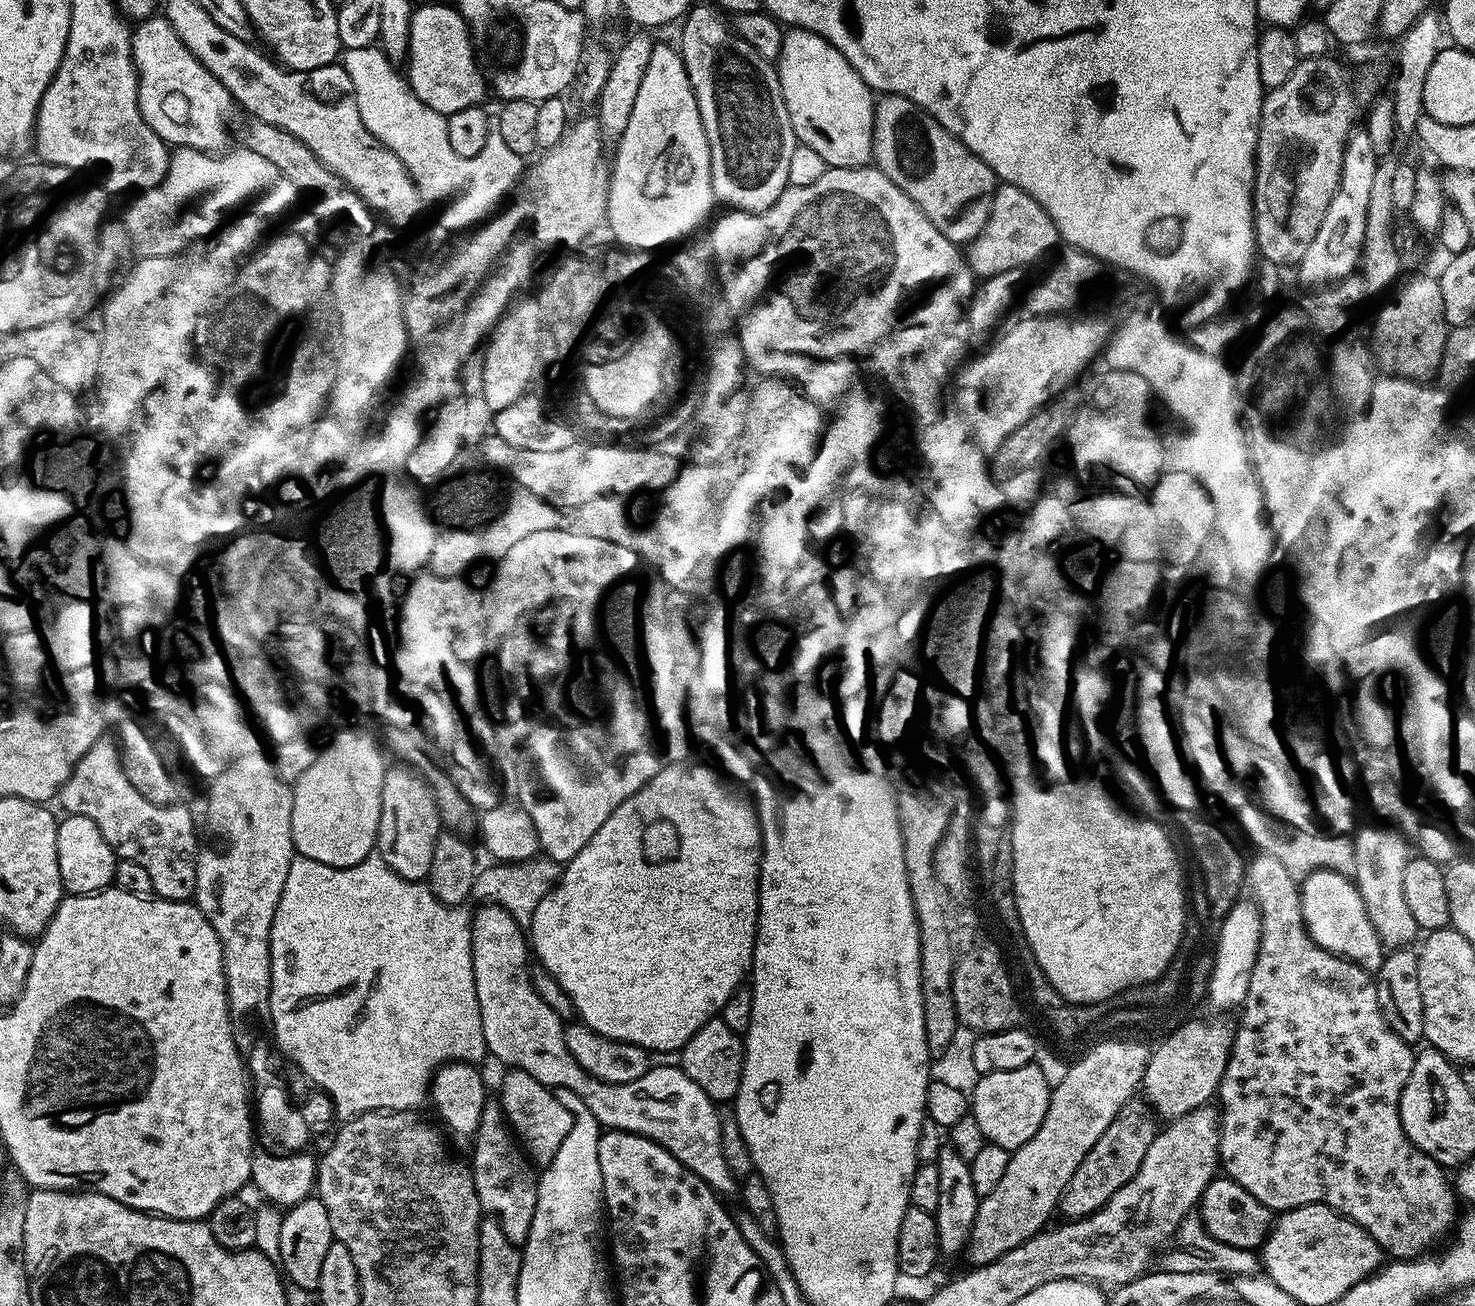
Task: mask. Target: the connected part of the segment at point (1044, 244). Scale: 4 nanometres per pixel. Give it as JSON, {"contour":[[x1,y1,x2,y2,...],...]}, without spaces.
{"contour":[[1001,183,992,196,984,228,967,245,966,259,977,277,987,278,1015,268,1024,270,1027,264,1043,261,1057,247,1059,240,1050,214,1042,210,1037,200,1030,198,1026,190,1018,190,1018,186]]}

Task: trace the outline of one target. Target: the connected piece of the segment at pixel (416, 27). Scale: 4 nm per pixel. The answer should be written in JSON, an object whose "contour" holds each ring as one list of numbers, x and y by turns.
{"contour":[[424,4,413,7,412,21,410,22,410,46,406,57,406,79,412,93,430,110,438,110,448,117,458,110,466,110,483,105,486,81,484,73,476,63,476,49,472,47,472,36,468,32,468,23,462,18,459,7,448,4]]}

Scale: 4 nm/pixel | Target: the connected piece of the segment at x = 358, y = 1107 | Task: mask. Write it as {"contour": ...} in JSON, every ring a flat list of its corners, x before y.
{"contour":[[373,854,362,862,358,862,349,868,331,868,322,862,314,862,310,858,297,855,290,862,290,874,286,874,286,886,282,890,282,898,278,902,278,910,274,910,274,922,270,930,270,958,272,959,272,993,268,995,268,1011,267,1015,272,1016,272,1032,276,1035,276,1044,313,1080,317,1089,323,1090,332,1099,335,1108,335,1115,341,1121,353,1120,354,1117,362,1115,364,1112,411,1112,419,1109,420,1103,427,1101,430,1096,430,1085,432,1083,432,1075,439,1070,444,1064,475,1064,481,1063,480,1059,488,1056,488,1047,486,1046,486,1038,482,1034,482,1014,478,1006,478,994,474,990,474,962,472,961,472,912,467,907,457,906,455,904,443,904,433,892,428,889,427,883,418,880,407,880,398,874,394,874,394,870,390,870,390,866,386,866,386,862,382,862,382,858,378,854]]}

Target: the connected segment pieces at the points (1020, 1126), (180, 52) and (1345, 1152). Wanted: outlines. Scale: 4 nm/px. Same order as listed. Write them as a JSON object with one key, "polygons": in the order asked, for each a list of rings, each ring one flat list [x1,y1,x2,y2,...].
{"polygons":[[[1033,1062,1018,1066,1018,1070,985,1072,977,1080,976,1089,970,1092,970,1115,982,1126,985,1141,1002,1146,1010,1154,1030,1142,1046,1118,1052,1094,1038,1065]],[[153,14,147,20,139,21,135,25,132,34,132,60,136,63,136,77,140,79,138,82,138,106,142,110,142,118,146,118,150,130,154,130,154,134,158,134,158,138,162,138,169,146,193,148,201,154,220,154,229,147,228,127,232,124,232,111,237,111,238,105,226,90,226,86,222,86,222,82,218,82,218,78,214,78,214,74,210,74,210,70,206,70,206,66,202,66,202,62,198,62,198,58,194,58,194,54,190,54,190,50,182,42,182,38,178,38,178,34,174,34,167,18,160,14]],[[1266,852,1256,854,1246,864,1246,888,1251,899,1260,911,1262,932,1260,945,1256,954,1252,973,1250,974,1250,986,1246,990,1246,998,1239,1009,1240,1021,1237,1019,1232,1033,1232,1049,1230,1058,1226,1062,1226,1070,1222,1074,1220,1091,1218,1093,1218,1111,1220,1113,1220,1168,1227,1179,1238,1182,1242,1190,1250,1190,1258,1202,1262,1202,1273,1213,1288,1212,1291,1208,1301,1208,1307,1204,1325,1204,1333,1208,1335,1212,1354,1221,1389,1257,1397,1260,1414,1260,1417,1256,1423,1256,1440,1239,1453,1231,1458,1220,1458,1197,1453,1185,1444,1175,1445,1169,1434,1158,1430,1158,1410,1138,1406,1138,1406,1130,1402,1130,1400,1121,1400,1095,1410,1078,1410,1070,1416,1061,1413,1045,1402,1042,1390,1026,1386,1026,1386,1018,1382,1018,1382,1010,1378,1006,1378,990,1376,981,1365,968,1359,968,1352,960,1343,960,1341,956,1330,954,1318,947,1310,938,1310,934,1304,929,1304,919,1300,910,1300,890,1298,881,1292,877,1274,858]]]}

